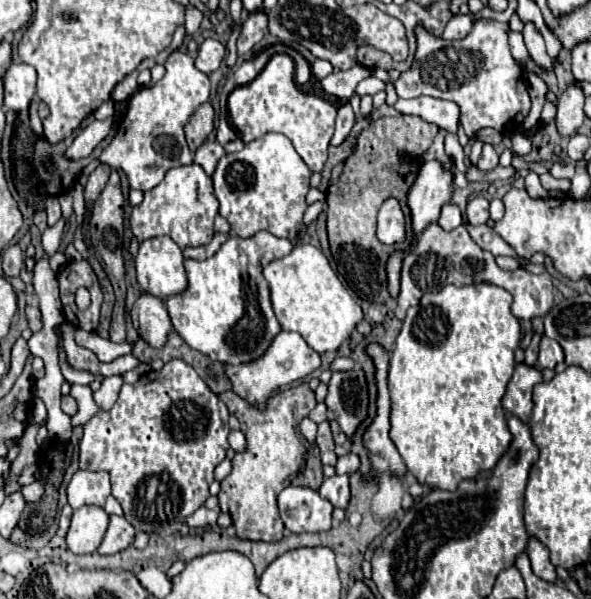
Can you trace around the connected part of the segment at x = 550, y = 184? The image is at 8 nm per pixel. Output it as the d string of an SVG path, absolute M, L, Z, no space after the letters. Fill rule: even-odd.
M549 171L547 173L543 173L541 175L541 185L543 185L543 189L547 189L547 191L569 191L569 187L571 187L571 181L569 179L555 179Z

